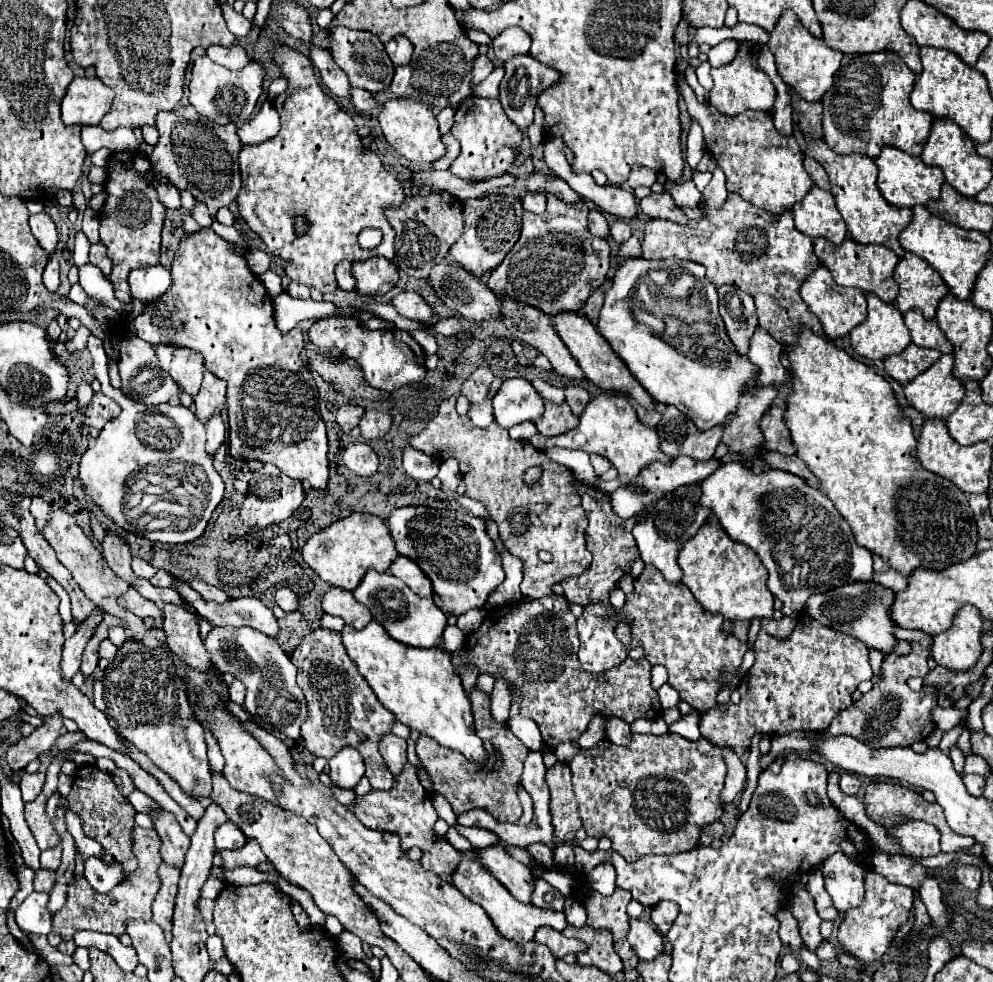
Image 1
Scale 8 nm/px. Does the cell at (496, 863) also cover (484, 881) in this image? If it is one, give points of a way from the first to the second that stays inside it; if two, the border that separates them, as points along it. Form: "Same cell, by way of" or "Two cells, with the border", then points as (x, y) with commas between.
Two cells, with the border (476, 859), (480, 866), (489, 871), (491, 875), (494, 875), (495, 879), (505, 889), (508, 889), (509, 893), (516, 900), (524, 904), (532, 904)

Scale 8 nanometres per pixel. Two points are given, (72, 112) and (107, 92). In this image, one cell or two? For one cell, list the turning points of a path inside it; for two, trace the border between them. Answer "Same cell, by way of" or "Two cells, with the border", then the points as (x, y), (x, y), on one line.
Same cell, by way of (72, 107)

